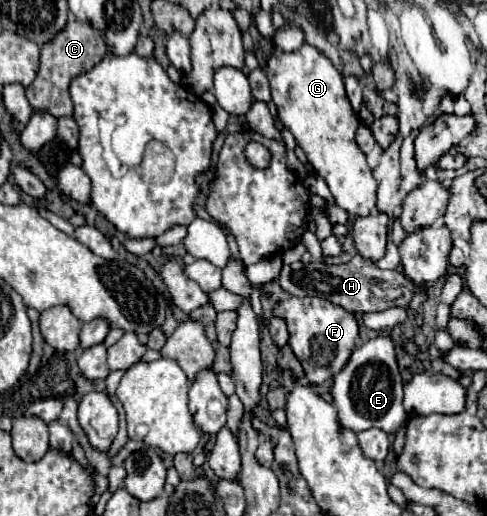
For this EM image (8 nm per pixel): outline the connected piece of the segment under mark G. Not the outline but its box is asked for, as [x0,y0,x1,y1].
[266,45,376,215]

